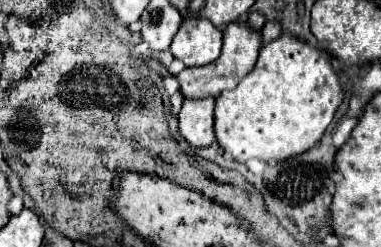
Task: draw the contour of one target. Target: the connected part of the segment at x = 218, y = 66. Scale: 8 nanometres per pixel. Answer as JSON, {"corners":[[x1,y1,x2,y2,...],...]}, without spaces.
{"corners":[[247,22,227,24,227,28,223,30,221,56,213,64,199,66,199,68,185,68,183,72,177,74,183,96,185,98,205,98,205,96,219,96,223,90,233,90,237,82,253,70,261,44,263,44,261,34,255,28,251,28]]}

